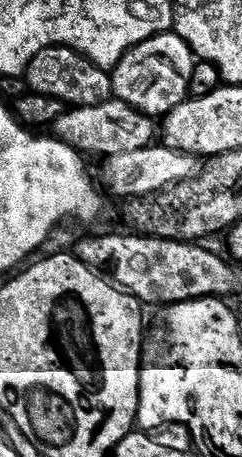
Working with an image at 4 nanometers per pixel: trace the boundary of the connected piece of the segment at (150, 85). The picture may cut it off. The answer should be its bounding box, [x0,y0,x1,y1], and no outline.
[110,30,195,117]

